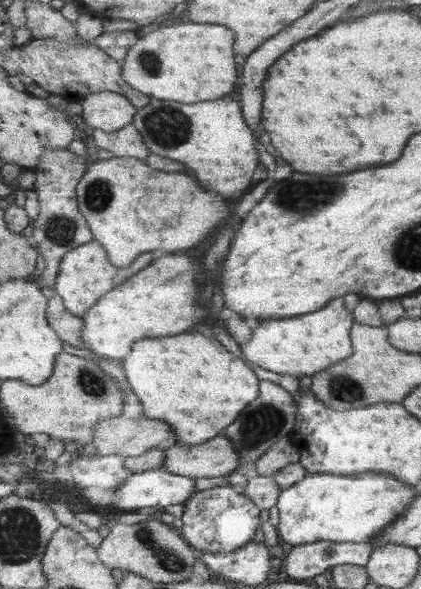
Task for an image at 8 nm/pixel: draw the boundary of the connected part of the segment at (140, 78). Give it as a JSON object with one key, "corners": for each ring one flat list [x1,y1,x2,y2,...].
{"corners":[[167,22,137,39,123,63,131,87,152,98,199,103,237,95,241,80,235,59,236,31,212,23]]}

